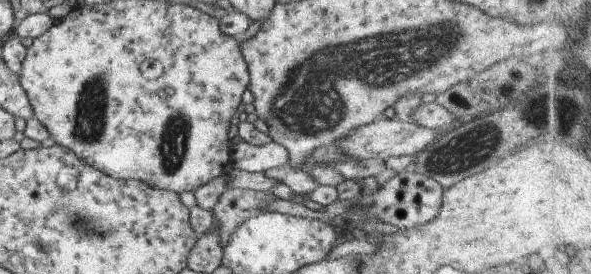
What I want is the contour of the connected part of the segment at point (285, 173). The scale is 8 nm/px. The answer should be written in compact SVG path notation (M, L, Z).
M282 166L266 169L263 174L267 178L279 180L288 186L293 193L298 194L301 203L305 207L313 211L321 210L321 205L310 199L311 191L318 187L319 184L307 172L301 169L291 169L289 166Z

